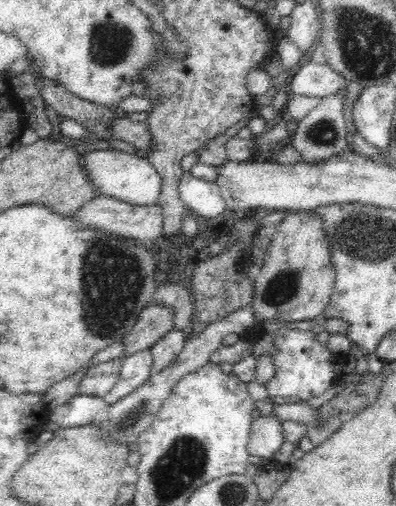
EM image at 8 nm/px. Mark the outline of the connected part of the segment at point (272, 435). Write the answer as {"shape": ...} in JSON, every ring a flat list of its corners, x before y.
{"shape":[[260,416,253,419,246,449,251,456,273,460,283,443,282,422,277,417]]}

